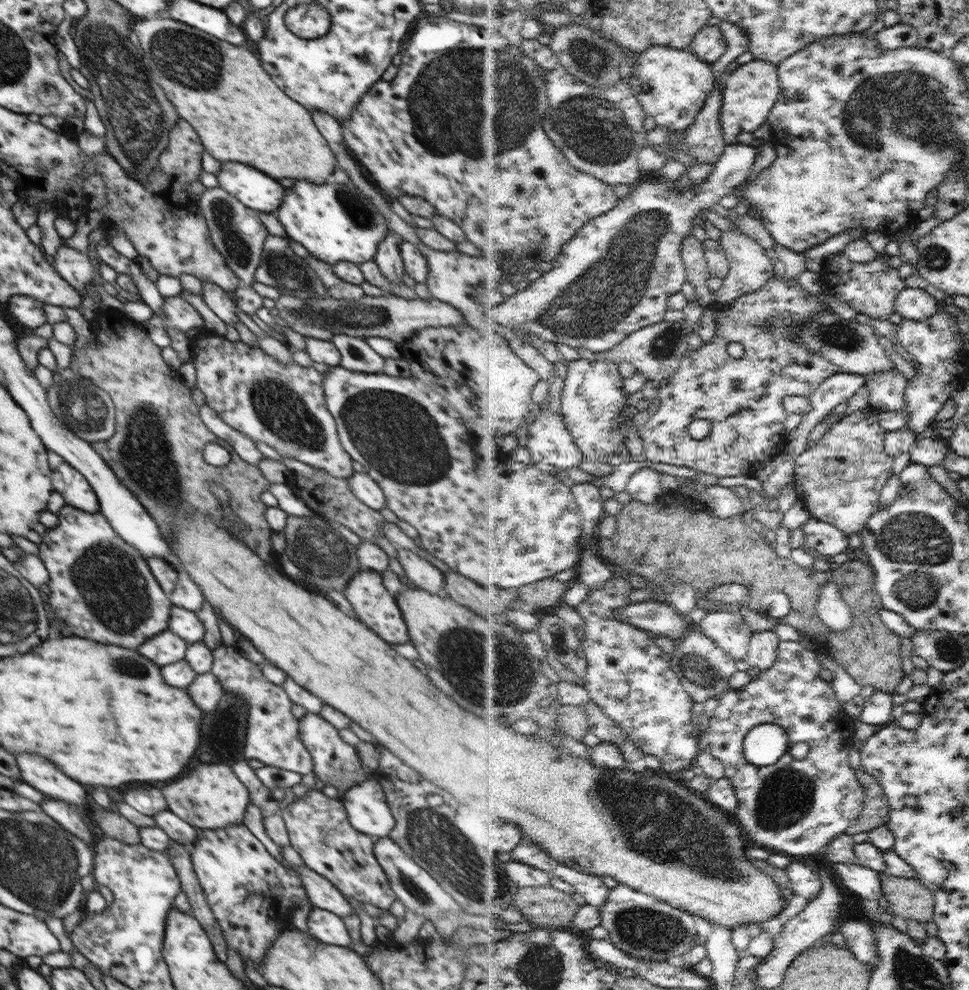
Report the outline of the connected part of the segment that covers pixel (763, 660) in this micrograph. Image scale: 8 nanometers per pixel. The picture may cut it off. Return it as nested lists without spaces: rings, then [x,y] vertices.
[[[774,629],[765,632],[756,632],[752,638],[751,651],[747,662],[762,671],[769,671],[779,659],[781,648],[780,636]]]

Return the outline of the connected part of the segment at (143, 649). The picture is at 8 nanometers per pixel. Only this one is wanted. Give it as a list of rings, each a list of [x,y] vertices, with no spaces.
[[[163,631],[140,645],[138,652],[163,667],[185,658],[187,643],[176,637],[172,631]]]

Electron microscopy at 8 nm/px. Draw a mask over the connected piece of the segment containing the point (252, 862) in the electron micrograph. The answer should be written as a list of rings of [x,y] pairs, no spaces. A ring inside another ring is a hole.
[[[244,823],[201,830],[198,839],[192,844],[190,854],[193,871],[197,874],[212,912],[222,927],[227,946],[239,952],[243,963],[245,958],[253,962],[261,974],[261,962],[267,948],[282,931],[287,931],[288,927],[292,926],[291,912],[311,903],[299,874],[294,868],[284,868]]]

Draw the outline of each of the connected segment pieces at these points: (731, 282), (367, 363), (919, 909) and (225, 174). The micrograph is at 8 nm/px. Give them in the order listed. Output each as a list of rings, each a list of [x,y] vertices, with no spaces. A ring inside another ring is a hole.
[[[728,230],[722,234],[720,241],[731,260],[731,274],[725,278],[724,286],[717,292],[718,304],[732,304],[744,295],[766,286],[770,279],[773,279],[773,276],[778,273],[780,264],[766,254],[766,249],[760,242],[756,242],[754,238],[750,238],[742,230]]]
[[[336,334],[331,341],[340,351],[342,368],[365,373],[383,372],[384,358],[370,348],[365,339],[347,334]]]
[[[887,871],[881,873],[881,877],[894,914],[900,914],[907,920],[915,918],[924,924],[934,920],[935,895],[928,885],[917,877],[899,877]]]
[[[221,164],[216,174],[219,186],[235,196],[244,206],[259,213],[272,213],[280,208],[284,188],[264,172],[246,164]]]

